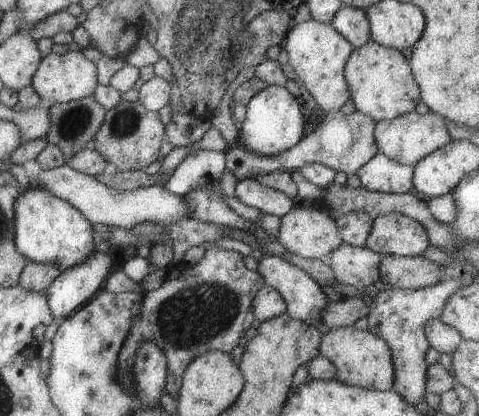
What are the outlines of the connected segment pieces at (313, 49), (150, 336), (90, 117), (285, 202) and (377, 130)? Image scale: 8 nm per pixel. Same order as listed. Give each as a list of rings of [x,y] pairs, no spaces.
[[[313,17],[295,24],[285,32],[283,39],[288,64],[293,69],[291,76],[302,82],[321,109],[326,112],[337,111],[350,96],[343,76],[343,67],[354,48],[331,26],[330,22],[322,23]]]
[[[211,247],[204,251],[202,259],[197,264],[188,265],[185,262],[170,264],[162,284],[157,289],[142,293],[141,306],[138,315],[133,318],[129,332],[118,354],[118,381],[127,389],[132,389],[130,368],[134,354],[142,342],[153,341],[166,358],[166,386],[169,395],[176,398],[182,383],[185,367],[194,358],[216,350],[229,353],[237,345],[239,338],[251,326],[254,314],[251,312],[254,294],[266,284],[263,277],[256,271],[243,265],[243,256],[236,251]]]
[[[92,96],[66,103],[48,104],[46,107],[50,127],[44,137],[47,143],[59,148],[66,164],[77,151],[91,146],[106,110]]]
[[[243,179],[234,186],[234,196],[247,206],[256,208],[265,215],[281,218],[293,207],[290,198],[282,192],[262,185],[258,179]]]
[[[411,111],[392,119],[374,121],[373,138],[379,153],[387,158],[404,165],[414,165],[426,154],[437,150],[440,146],[446,145],[450,140],[444,118],[433,111],[425,114],[418,114]]]

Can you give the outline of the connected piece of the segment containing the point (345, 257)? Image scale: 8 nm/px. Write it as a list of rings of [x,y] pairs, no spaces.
[[[342,242],[327,254],[325,261],[337,282],[361,290],[379,280],[380,259],[380,255],[366,246],[354,247]]]

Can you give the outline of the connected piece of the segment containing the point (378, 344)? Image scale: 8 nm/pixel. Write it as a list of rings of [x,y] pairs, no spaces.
[[[354,325],[332,327],[320,335],[318,352],[328,358],[336,368],[338,381],[354,387],[386,391],[392,388],[394,366],[387,343],[371,331],[359,330]]]

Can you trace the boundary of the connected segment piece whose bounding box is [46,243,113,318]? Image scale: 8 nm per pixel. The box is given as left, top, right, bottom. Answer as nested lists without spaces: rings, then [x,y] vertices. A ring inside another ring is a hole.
[[[100,244],[84,261],[63,269],[46,288],[47,304],[53,318],[65,318],[93,298],[113,262],[107,244]]]

